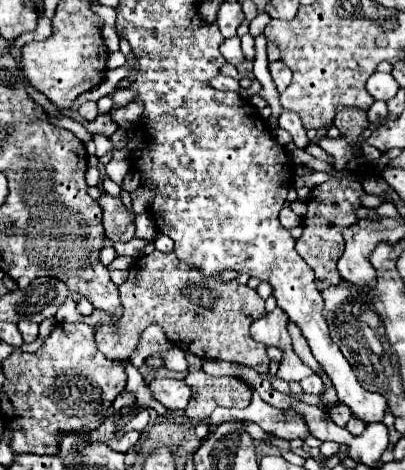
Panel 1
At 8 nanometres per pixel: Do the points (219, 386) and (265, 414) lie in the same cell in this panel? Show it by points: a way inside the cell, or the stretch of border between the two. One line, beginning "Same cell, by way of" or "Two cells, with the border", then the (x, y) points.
Two cells, with the border (206, 422), (208, 420), (208, 417), (217, 408), (248, 407), (248, 405), (250, 405), (251, 403), (251, 398), (253, 397), (253, 390)

